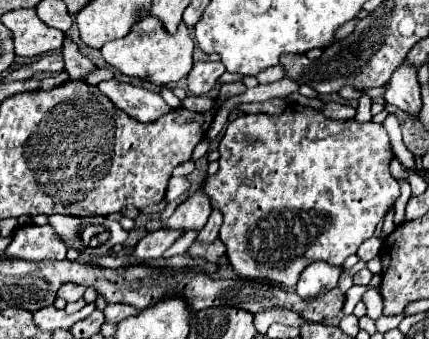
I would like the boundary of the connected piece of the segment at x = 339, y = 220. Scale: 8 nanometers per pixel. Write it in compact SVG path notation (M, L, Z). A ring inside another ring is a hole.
M288 103L286 105L288 111L282 111L280 115L266 115L266 113L256 113L256 115L238 115L226 129L222 141L220 141L220 169L216 175L206 177L204 183L204 191L210 197L210 203L214 207L218 207L224 215L224 223L222 223L222 233L220 237L224 239L228 251L228 259L230 265L234 269L234 273L242 279L268 279L268 281L276 281L282 283L288 289L294 289L298 283L300 273L304 271L304 267L308 267L314 261L326 261L330 265L342 267L342 263L346 261L346 257L354 255L358 251L358 247L370 239L376 231L376 225L384 219L386 211L394 205L394 201L400 195L400 187L394 181L394 177L388 171L388 163L392 159L392 149L390 149L390 141L388 135L384 131L384 127L380 123L358 123L356 119L348 119L348 121L332 121L328 117L322 115L322 111L314 111L310 107L302 107L298 103Z

